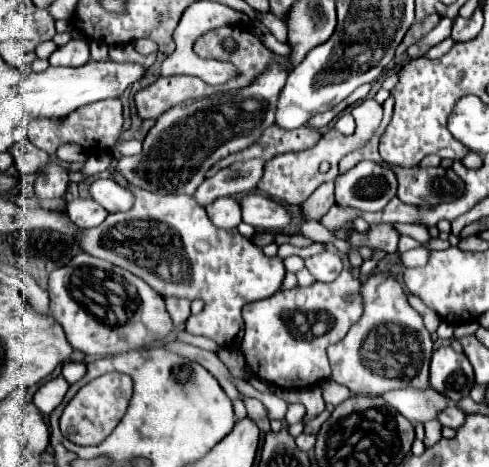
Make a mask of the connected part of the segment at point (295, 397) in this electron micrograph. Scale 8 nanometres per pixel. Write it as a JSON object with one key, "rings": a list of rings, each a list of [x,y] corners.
{"rings":[[[320,386],[312,388],[303,388],[298,390],[286,390],[283,388],[274,388],[274,392],[287,403],[300,403],[306,406],[306,416],[304,422],[318,416],[324,410],[324,396]]]}

